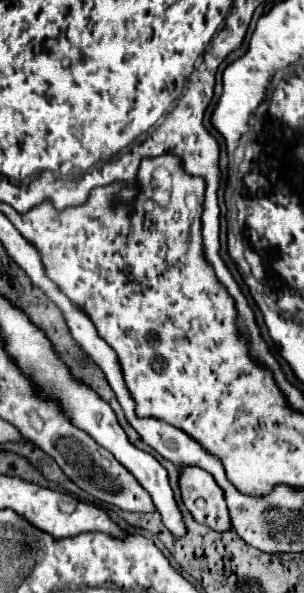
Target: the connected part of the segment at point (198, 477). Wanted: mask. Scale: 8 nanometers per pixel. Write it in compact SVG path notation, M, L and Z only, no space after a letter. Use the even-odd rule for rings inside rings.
M184 468L180 472L180 490L186 508L198 524L204 524L216 532L228 532L232 528L224 492L214 478L200 468Z

